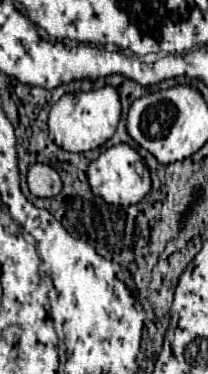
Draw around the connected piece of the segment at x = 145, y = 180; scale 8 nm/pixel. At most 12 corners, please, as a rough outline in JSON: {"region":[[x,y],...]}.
{"region":[[127,144],[87,170],[107,204],[137,204],[151,188],[145,162]]}

